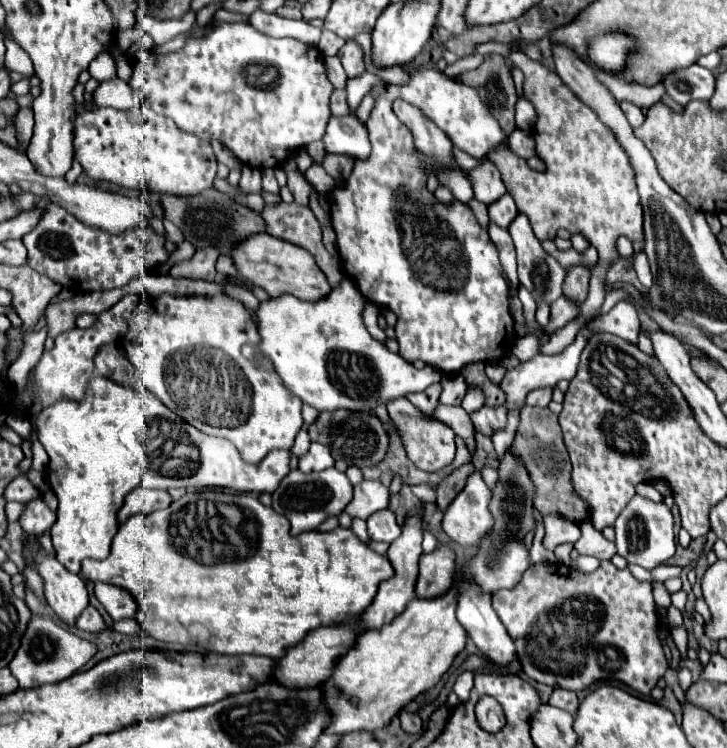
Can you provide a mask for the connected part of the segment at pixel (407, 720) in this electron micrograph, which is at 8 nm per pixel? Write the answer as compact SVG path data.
M402 710L402 712L398 714L398 718L400 718L400 724L402 724L402 728L404 728L406 732L420 732L420 730L422 730L422 720L420 720L420 716L418 716L416 712Z

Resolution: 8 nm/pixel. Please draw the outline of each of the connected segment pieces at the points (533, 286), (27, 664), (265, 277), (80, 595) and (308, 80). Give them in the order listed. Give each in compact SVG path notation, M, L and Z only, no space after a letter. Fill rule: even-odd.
M518 214L514 218L514 222L510 224L508 228L514 244L516 244L516 258L518 258L518 278L520 278L520 284L532 292L534 300L536 302L548 302L552 304L556 298L562 296L562 278L566 276L566 270L562 272L558 266L558 262L546 254L538 242L538 238L534 236L532 228L530 228L530 222L524 214Z
M32 616L30 626L22 636L22 646L18 648L18 654L8 666L12 670L12 676L18 680L20 688L28 690L28 688L66 680L76 670L80 670L94 654L96 654L96 646L90 644L88 640L74 636L72 632L64 630L62 626L58 626L46 616Z
M250 234L230 250L230 258L234 260L236 270L246 282L266 290L272 298L278 298L282 294L294 294L302 300L316 300L324 298L330 292L330 284L326 282L326 276L318 268L314 256L302 246L276 238L272 234Z
M42 548L36 556L38 572L46 582L46 600L56 616L72 626L88 606L88 590L78 574L70 574L58 560L50 558Z
M218 22L214 24L214 30L210 34L206 34L204 38L198 38L198 40L188 40L188 44L178 50L178 52L170 52L166 56L158 56L154 54L152 50L142 50L142 52L136 52L136 64L134 64L134 76L130 80L130 86L134 90L134 98L138 102L144 102L148 104L156 114L166 114L168 118L172 118L176 122L176 126L182 130L182 132L188 132L188 134L194 134L206 142L212 142L212 140L218 140L220 144L224 144L226 148L230 148L236 158L244 164L244 166L250 166L250 168L274 168L278 164L282 164L284 160L288 160L300 146L306 146L310 142L316 142L322 138L322 134L326 132L326 126L328 126L328 120L330 120L330 108L328 108L328 100L330 100L330 94L334 90L334 86L330 84L328 76L326 76L326 66L324 66L324 56L322 52L318 50L318 46L312 46L312 44L304 44L300 40L294 40L294 38L272 38L272 36L266 36L266 34L260 34L256 32L248 22Z

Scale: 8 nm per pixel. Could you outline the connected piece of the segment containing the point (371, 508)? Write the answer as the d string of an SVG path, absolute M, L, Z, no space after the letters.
M364 480L354 486L354 496L346 504L346 512L354 518L366 520L370 514L388 506L388 488L382 482Z

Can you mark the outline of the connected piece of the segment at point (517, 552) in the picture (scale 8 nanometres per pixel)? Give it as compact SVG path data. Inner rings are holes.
M506 452L504 460L500 462L498 474L500 474L500 480L490 500L490 512L496 518L494 534L490 534L490 538L482 542L482 550L478 550L476 558L472 558L468 566L460 566L460 570L466 576L474 578L482 586L482 590L488 590L488 592L496 592L500 588L514 588L518 584L524 570L530 566L530 558L524 548L524 536L530 530L534 530L534 516L532 516L534 488L524 466Z

